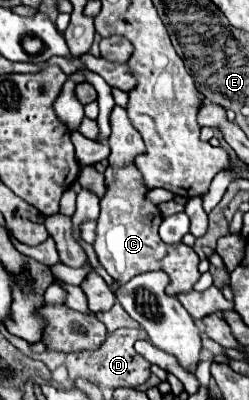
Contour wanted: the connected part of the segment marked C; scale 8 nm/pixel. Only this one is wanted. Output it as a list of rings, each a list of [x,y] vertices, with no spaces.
[[[113,106],[111,116],[111,136],[109,146],[111,154],[108,157],[108,166],[105,170],[107,180],[107,194],[101,198],[101,214],[97,220],[97,240],[93,244],[101,266],[111,274],[114,284],[110,286],[115,293],[119,286],[127,284],[133,276],[163,270],[169,274],[169,294],[181,294],[193,290],[195,282],[201,278],[199,272],[199,256],[193,248],[185,244],[165,244],[159,238],[159,224],[161,224],[161,212],[155,204],[145,200],[147,186],[141,180],[141,174],[135,166],[135,156],[139,152],[145,152],[145,144],[141,134],[133,128],[131,120],[127,118],[125,108]]]

